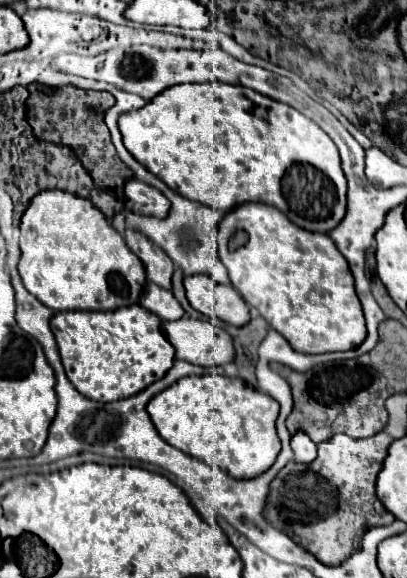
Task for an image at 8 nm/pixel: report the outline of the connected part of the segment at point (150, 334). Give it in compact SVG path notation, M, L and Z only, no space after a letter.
M140 305L118 311L68 311L50 321L62 365L72 385L88 399L110 403L144 391L162 379L174 363L174 351L160 329L160 317Z

